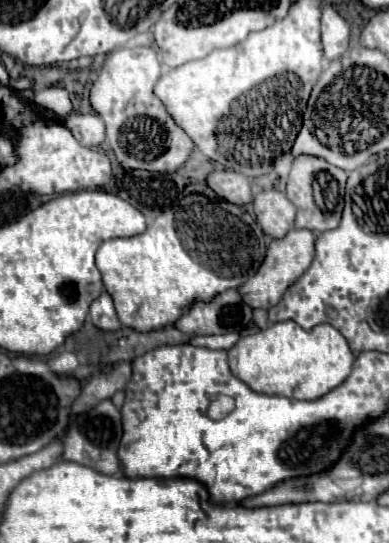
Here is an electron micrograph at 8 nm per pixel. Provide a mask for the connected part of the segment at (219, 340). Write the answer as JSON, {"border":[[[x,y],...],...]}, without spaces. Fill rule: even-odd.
{"border":[[[239,333],[227,335],[207,335],[207,337],[191,337],[191,345],[207,347],[207,349],[231,349],[241,339]]]}

